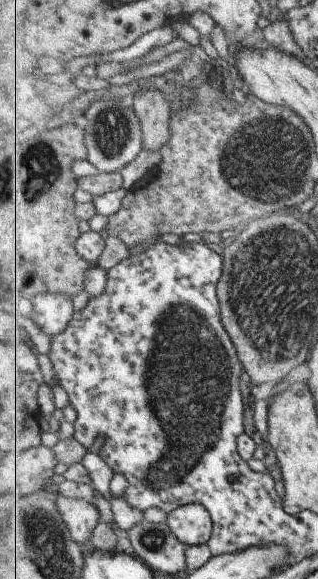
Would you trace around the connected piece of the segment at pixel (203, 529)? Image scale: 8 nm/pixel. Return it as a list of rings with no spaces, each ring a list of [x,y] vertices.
[[[190,504],[167,513],[165,521],[183,544],[199,546],[208,543],[214,533],[214,521],[204,504]]]

